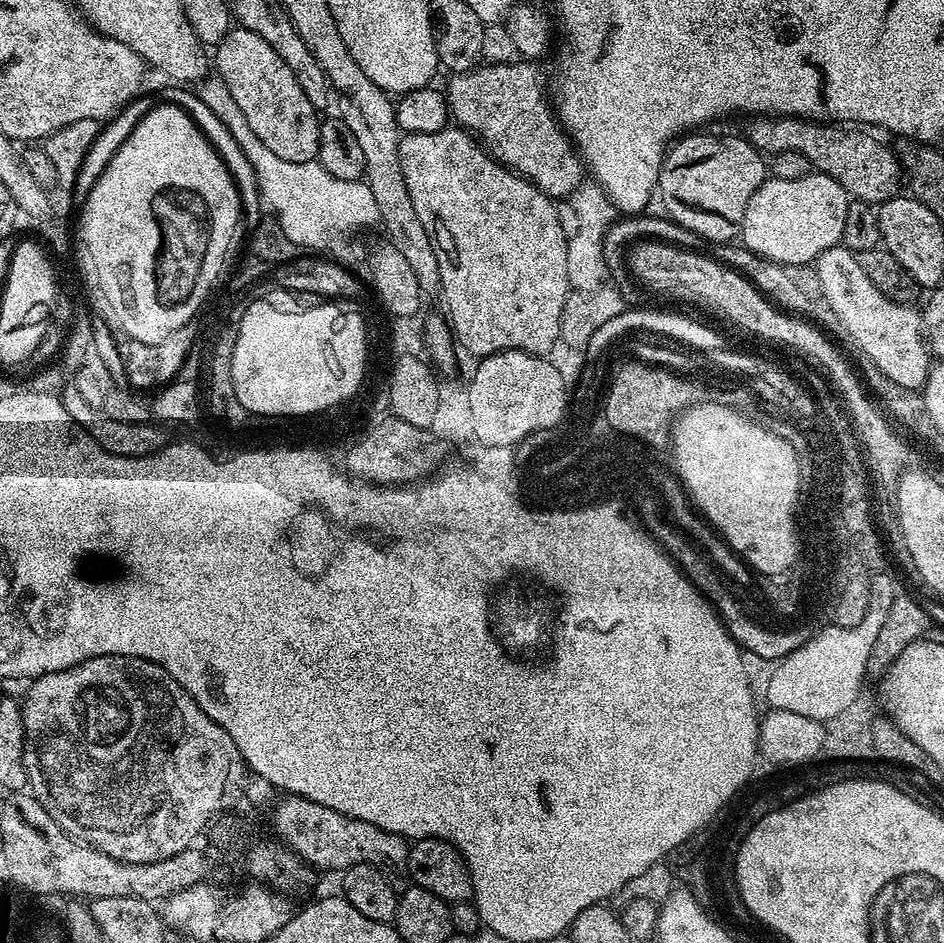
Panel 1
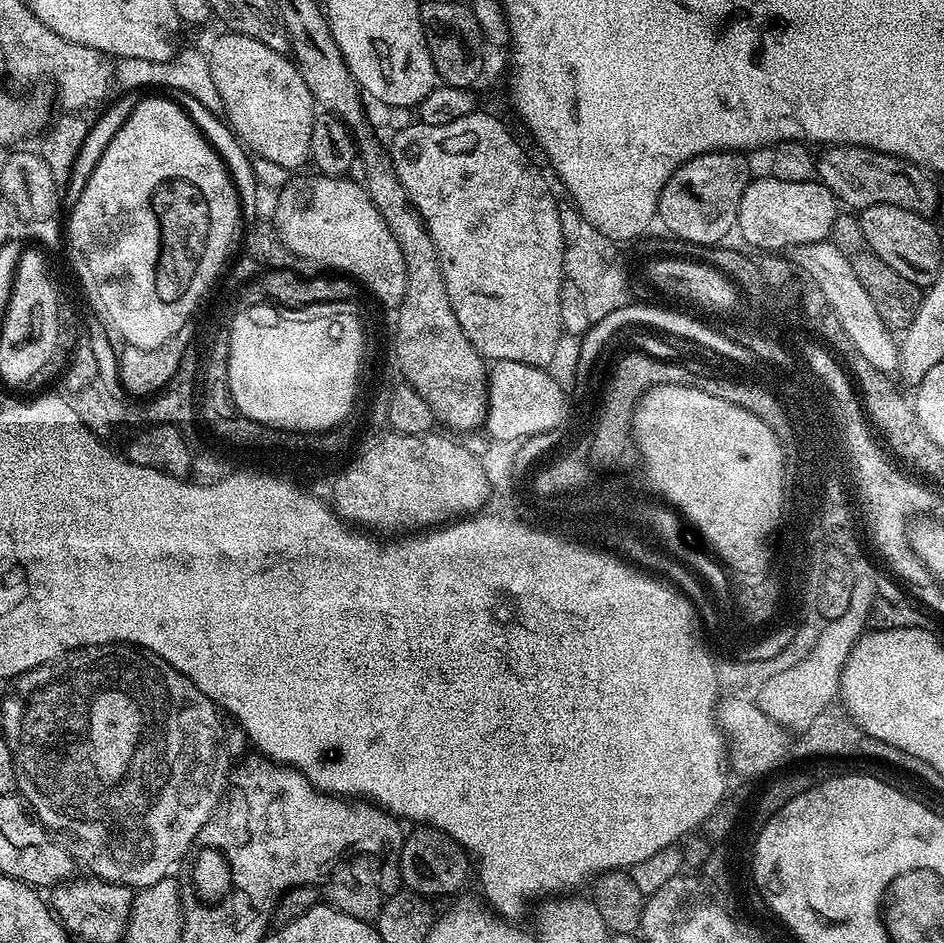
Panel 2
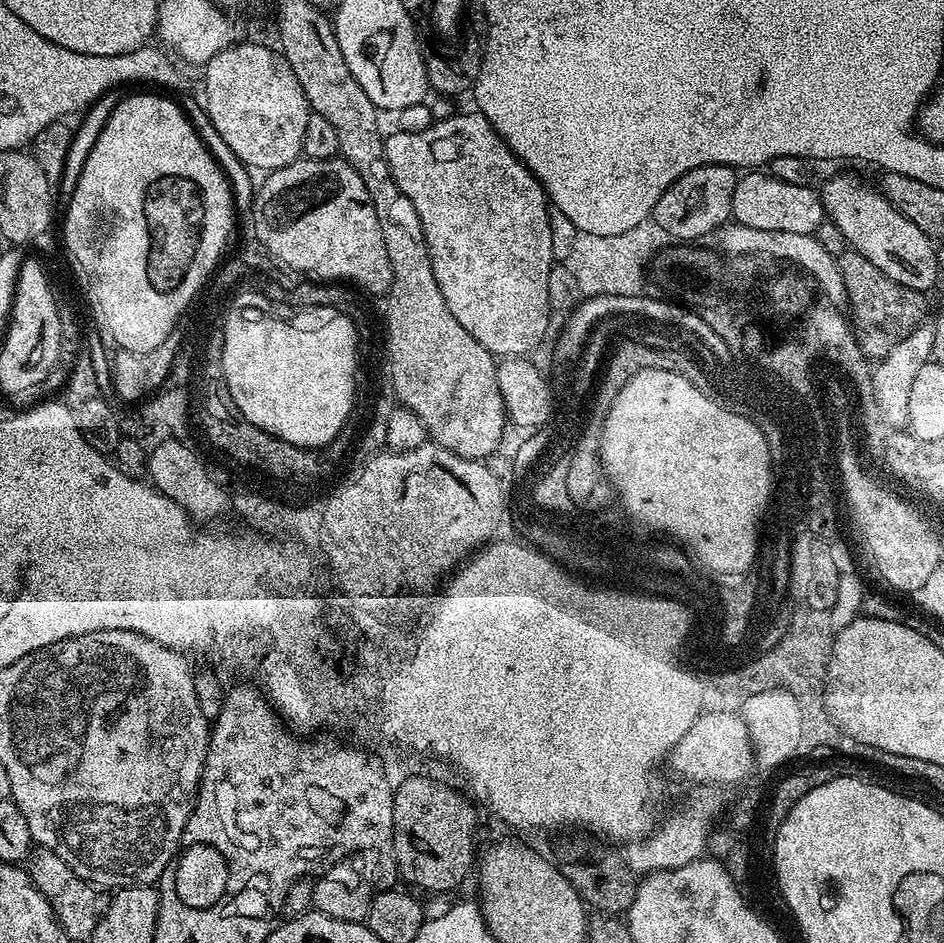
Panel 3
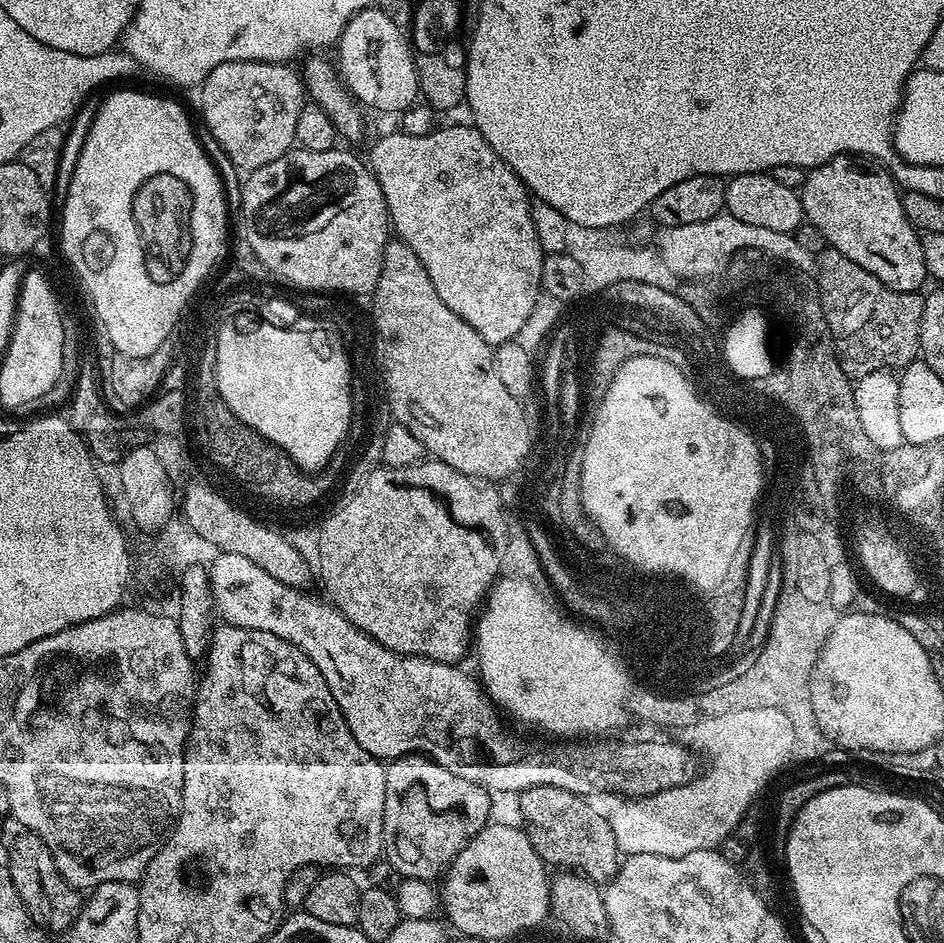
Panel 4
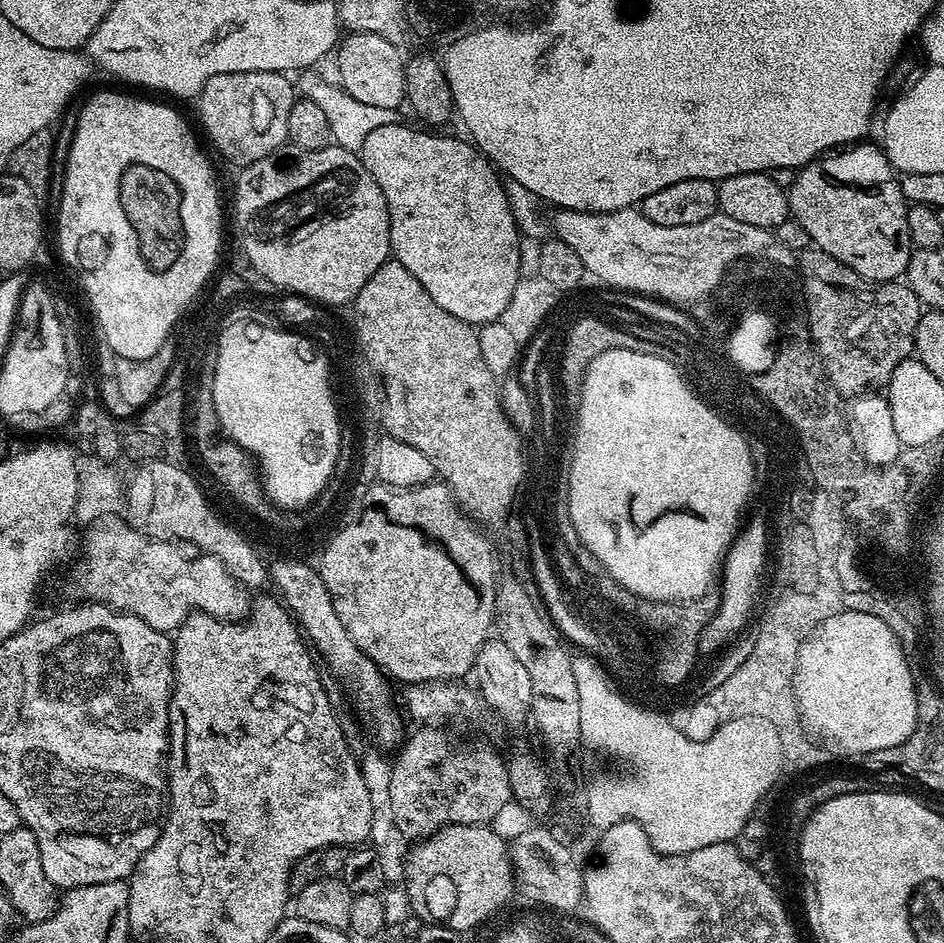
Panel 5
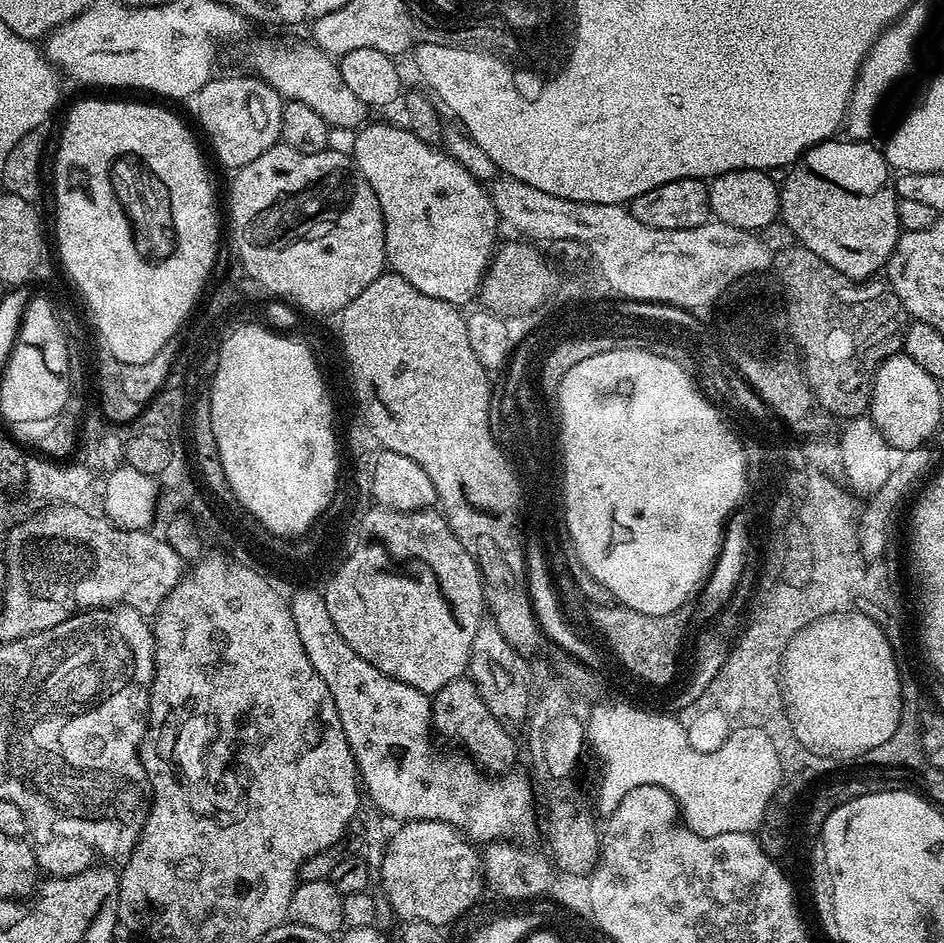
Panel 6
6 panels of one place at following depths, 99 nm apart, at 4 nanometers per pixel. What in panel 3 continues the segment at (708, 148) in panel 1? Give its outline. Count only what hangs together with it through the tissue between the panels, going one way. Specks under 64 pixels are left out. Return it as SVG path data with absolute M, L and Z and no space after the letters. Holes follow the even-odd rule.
M721 164L698 166L682 174L658 198L650 220L662 226L676 242L696 242L699 236L725 227L732 220L734 186L738 179L737 169Z

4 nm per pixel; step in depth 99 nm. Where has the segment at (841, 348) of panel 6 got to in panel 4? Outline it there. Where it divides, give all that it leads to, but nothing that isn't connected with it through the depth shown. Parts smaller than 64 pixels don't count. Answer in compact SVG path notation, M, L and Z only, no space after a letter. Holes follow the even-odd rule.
M825 247L815 260L828 304L826 322L842 346L842 363L848 365L848 371L870 374L896 370L913 363L921 355L924 296L920 292L899 292L888 288L874 278L870 270L862 270L858 262L850 262L846 254L830 247Z

